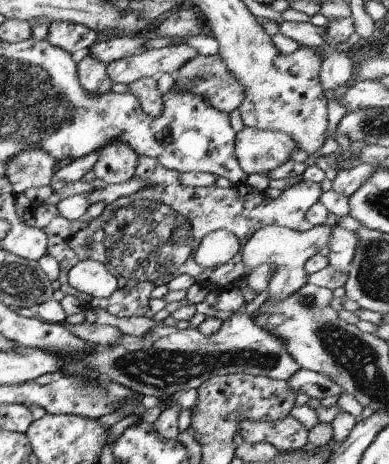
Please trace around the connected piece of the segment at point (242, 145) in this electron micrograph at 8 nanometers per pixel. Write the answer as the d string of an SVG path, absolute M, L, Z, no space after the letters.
M243 127L234 136L234 155L239 168L246 173L263 174L272 171L272 168L279 166L289 159L289 152L298 148L295 141L281 131L260 131L249 127Z

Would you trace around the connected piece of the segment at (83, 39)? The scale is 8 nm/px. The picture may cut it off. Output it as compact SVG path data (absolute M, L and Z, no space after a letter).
M51 21L46 39L55 46L62 48L69 54L75 50L89 48L100 36L81 23L67 21Z

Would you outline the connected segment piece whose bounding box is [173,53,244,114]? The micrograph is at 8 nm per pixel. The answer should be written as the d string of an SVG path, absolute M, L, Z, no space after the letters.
M217 54L197 55L188 63L183 64L175 74L175 88L179 90L188 90L197 96L204 96L204 99L216 109L227 114L234 108L238 108L244 97L244 88L233 76L233 73L226 67L223 59Z

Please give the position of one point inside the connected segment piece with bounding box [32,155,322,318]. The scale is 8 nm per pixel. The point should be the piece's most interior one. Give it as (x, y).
(144, 240)

